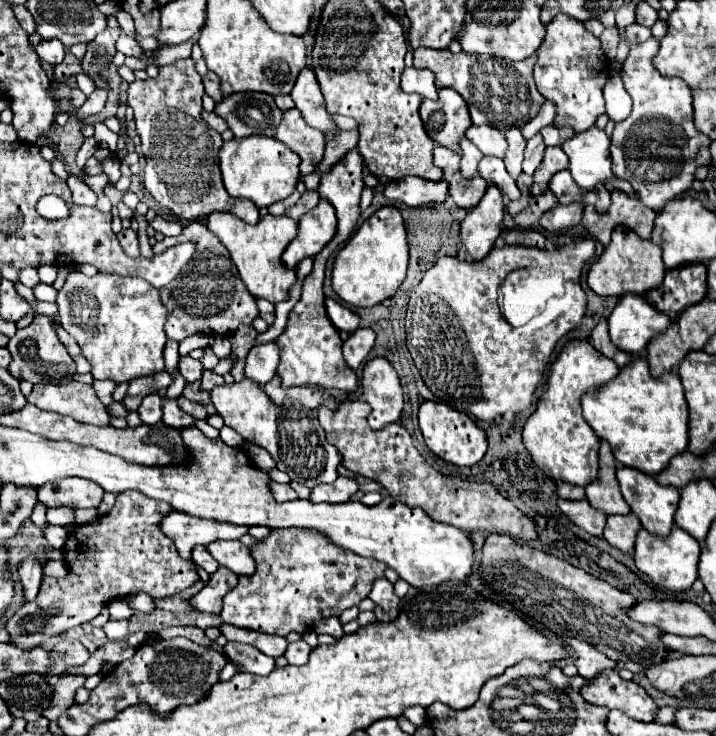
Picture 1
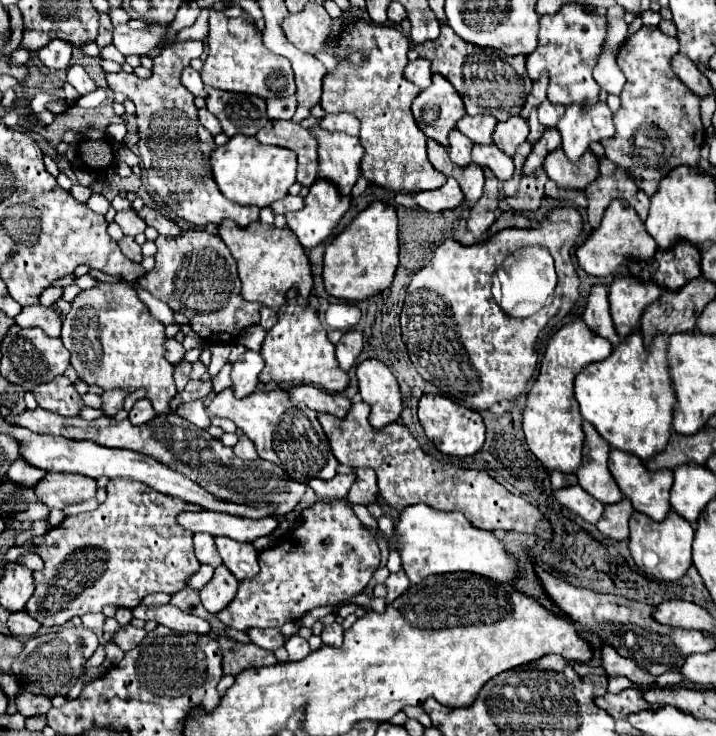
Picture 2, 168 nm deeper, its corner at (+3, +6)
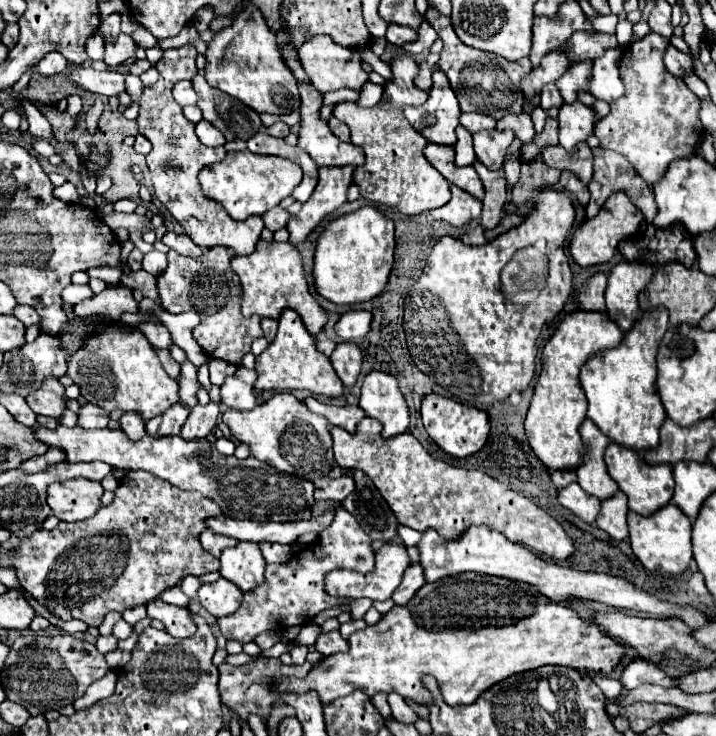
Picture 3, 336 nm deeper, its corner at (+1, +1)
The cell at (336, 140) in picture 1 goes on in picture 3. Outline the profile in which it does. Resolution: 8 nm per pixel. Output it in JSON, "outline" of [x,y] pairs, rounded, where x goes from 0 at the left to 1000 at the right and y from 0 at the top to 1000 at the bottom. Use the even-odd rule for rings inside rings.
{"outline":[[[466,158],[458,163],[458,171],[461,171],[461,177],[475,188],[475,190],[480,190],[480,193],[489,193],[489,177],[486,177],[486,171],[480,168],[480,166],[475,166],[475,163],[469,163]]]}

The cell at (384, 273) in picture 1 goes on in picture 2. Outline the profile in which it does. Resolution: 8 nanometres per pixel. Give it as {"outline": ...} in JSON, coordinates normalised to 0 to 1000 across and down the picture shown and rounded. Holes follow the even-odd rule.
{"outline":[[[520,273],[492,303],[472,317],[453,341],[453,390],[469,406],[506,409],[539,390],[550,379],[556,360],[556,298],[553,284],[534,273]]]}

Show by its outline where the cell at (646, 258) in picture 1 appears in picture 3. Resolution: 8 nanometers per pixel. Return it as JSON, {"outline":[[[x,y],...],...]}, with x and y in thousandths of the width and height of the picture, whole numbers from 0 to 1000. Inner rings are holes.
{"outline":[[[863,261],[858,266],[852,266],[846,272],[846,277],[841,280],[841,285],[835,288],[832,296],[818,299],[799,321],[796,329],[796,345],[802,351],[802,356],[813,364],[827,364],[832,359],[844,359],[849,353],[855,353],[855,348],[860,345],[860,337],[869,326],[880,323],[880,318],[885,318],[885,313],[891,313],[891,307],[899,302],[899,291],[880,274],[880,269],[872,261]]]}

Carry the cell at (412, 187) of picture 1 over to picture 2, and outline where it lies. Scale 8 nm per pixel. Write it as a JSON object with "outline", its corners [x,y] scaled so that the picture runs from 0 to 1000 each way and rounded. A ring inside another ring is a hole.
{"outline":[[[626,243],[626,249],[609,260],[598,260],[598,262],[584,262],[578,265],[578,273],[592,284],[592,287],[623,287],[623,284],[637,284],[648,279],[648,262],[640,254],[640,249],[634,243]]]}

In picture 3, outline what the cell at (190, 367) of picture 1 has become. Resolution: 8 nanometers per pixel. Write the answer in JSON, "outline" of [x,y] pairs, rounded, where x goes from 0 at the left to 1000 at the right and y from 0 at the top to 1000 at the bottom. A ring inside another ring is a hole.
{"outline":[[[196,438],[193,446],[204,454],[204,459],[209,462],[209,467],[221,476],[235,476],[240,470],[240,459],[237,459],[237,451],[229,440],[221,440],[221,438]]]}

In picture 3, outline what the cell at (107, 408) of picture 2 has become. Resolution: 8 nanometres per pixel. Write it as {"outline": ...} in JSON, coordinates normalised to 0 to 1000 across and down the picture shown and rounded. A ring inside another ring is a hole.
{"outline":[[[120,549],[109,560],[109,579],[117,582],[148,582],[151,573],[154,573],[154,563],[148,563],[148,557],[142,557],[140,552]]]}

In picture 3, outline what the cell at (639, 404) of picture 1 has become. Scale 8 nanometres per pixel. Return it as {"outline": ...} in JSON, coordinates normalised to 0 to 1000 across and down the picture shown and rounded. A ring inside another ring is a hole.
{"outline":[[[908,421],[877,454],[872,454],[866,470],[832,481],[810,505],[810,524],[821,541],[821,568],[852,595],[852,601],[888,614],[902,614],[919,606],[922,582],[930,571],[916,527],[916,481],[930,448],[930,421]]]}

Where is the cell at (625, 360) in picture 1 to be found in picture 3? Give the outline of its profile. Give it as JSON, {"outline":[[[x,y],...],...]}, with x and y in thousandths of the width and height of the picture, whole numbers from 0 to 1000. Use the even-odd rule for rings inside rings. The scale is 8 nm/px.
{"outline":[[[832,372],[824,380],[818,380],[818,386],[810,394],[810,416],[821,424],[846,424],[844,416],[844,394],[846,394],[849,378],[846,372]]]}

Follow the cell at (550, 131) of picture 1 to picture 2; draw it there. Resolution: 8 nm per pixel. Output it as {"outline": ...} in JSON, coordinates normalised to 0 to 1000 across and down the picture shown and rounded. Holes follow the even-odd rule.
{"outline":[[[765,135],[757,137],[751,143],[751,162],[760,173],[777,173],[779,162],[788,156],[788,145],[785,143],[774,143]]]}

